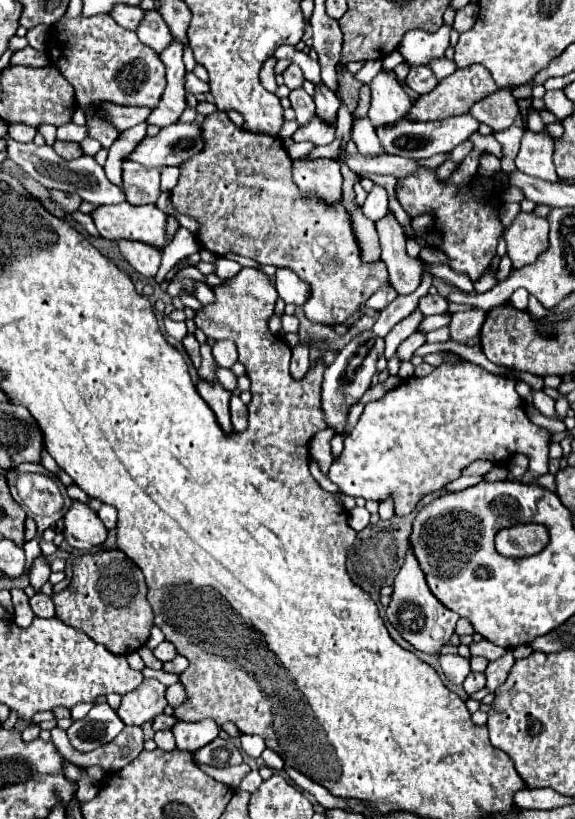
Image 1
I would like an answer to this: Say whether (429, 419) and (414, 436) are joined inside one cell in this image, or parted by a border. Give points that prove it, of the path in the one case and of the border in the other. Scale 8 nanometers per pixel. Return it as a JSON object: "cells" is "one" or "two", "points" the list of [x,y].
{"cells":"one","points":[[422,428]]}

